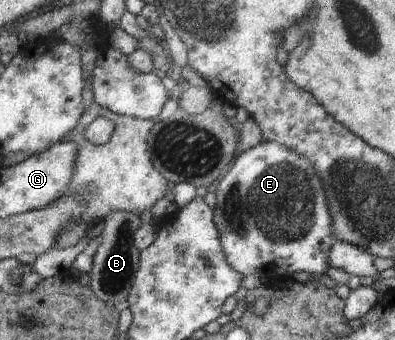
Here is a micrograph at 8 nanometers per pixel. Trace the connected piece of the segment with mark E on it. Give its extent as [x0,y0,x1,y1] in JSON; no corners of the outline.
[215,140,340,277]

